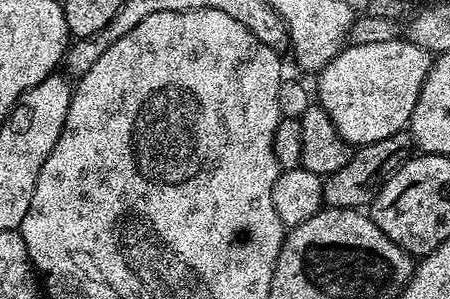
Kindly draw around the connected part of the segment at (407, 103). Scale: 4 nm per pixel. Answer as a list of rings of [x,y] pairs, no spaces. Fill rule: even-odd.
[[[406,38],[368,44],[348,43],[317,73],[317,103],[327,111],[333,126],[337,126],[337,134],[341,134],[348,146],[376,144],[404,131],[410,125],[413,106],[417,106],[421,86],[429,74],[432,63],[432,53]]]

